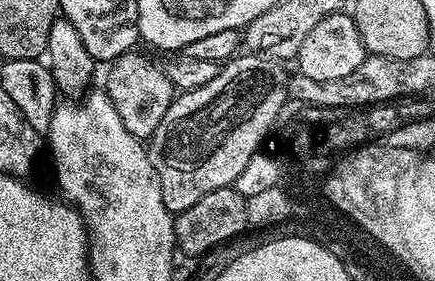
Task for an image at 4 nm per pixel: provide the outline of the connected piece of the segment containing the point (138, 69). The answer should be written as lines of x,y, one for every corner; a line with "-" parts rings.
136,49
127,51
110,63
106,90
114,109
118,109
118,117
122,117
122,125
126,125
134,137
144,141
152,136
158,125
162,125
162,117
166,117
166,109
170,109
178,92
168,79
167,70
138,52

